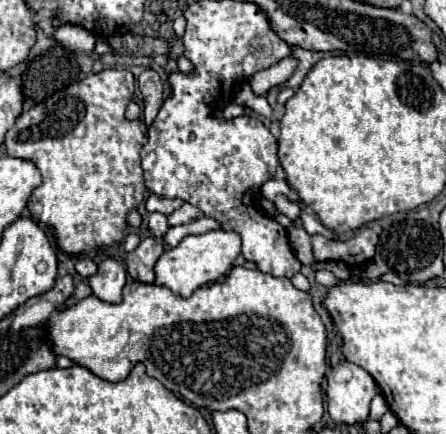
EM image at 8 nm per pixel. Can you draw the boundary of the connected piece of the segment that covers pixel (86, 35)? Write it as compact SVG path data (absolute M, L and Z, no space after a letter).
M66 24L66 26L58 28L54 32L54 40L70 50L84 50L88 54L92 54L94 46L96 46L94 36L86 28L74 26L74 24Z

